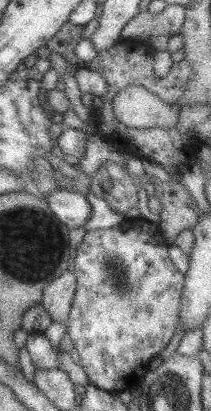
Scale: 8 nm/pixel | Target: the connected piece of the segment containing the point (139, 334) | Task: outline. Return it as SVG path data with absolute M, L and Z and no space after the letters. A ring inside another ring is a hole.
M136 217L132 219L124 218L123 222L119 222L113 228L85 231L81 243L76 247L76 255L71 261L74 265L76 288L68 314L67 334L74 346L73 351L77 352L80 358L79 365L86 374L89 384L95 386L95 388L112 393L137 389L141 384L143 375L148 370L149 362L159 355L159 352L167 346L169 338L173 336L175 328L177 328L179 296L181 296L181 288L184 284L184 274L179 273L172 264L172 260L168 255L168 245L169 243L163 238L161 229L155 223Z

